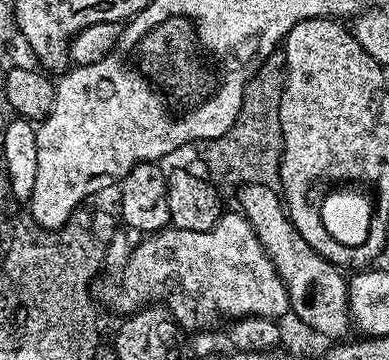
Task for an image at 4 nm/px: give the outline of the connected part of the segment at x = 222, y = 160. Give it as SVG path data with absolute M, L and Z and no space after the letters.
M274 56L267 58L262 69L251 74L244 88L240 112L232 128L228 128L224 136L208 138L201 143L202 162L207 170L205 173L214 174L212 182L215 187L222 188L225 182L233 188L241 187L247 182L270 184L278 178L278 166L282 162L282 129L278 119L280 62L276 59Z

